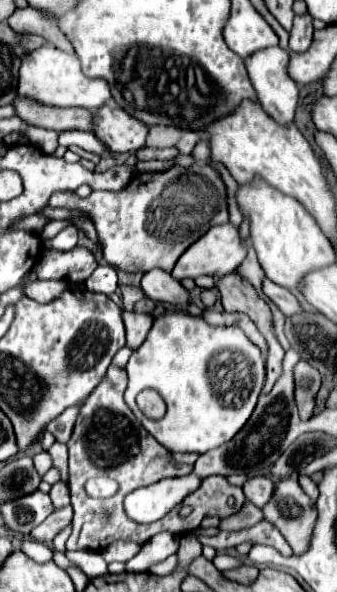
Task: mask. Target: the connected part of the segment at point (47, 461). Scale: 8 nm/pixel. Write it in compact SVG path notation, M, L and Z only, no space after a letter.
M41 452L41 454L33 456L33 462L35 462L35 468L37 468L37 472L39 472L41 476L43 476L51 466L53 466L49 452Z

